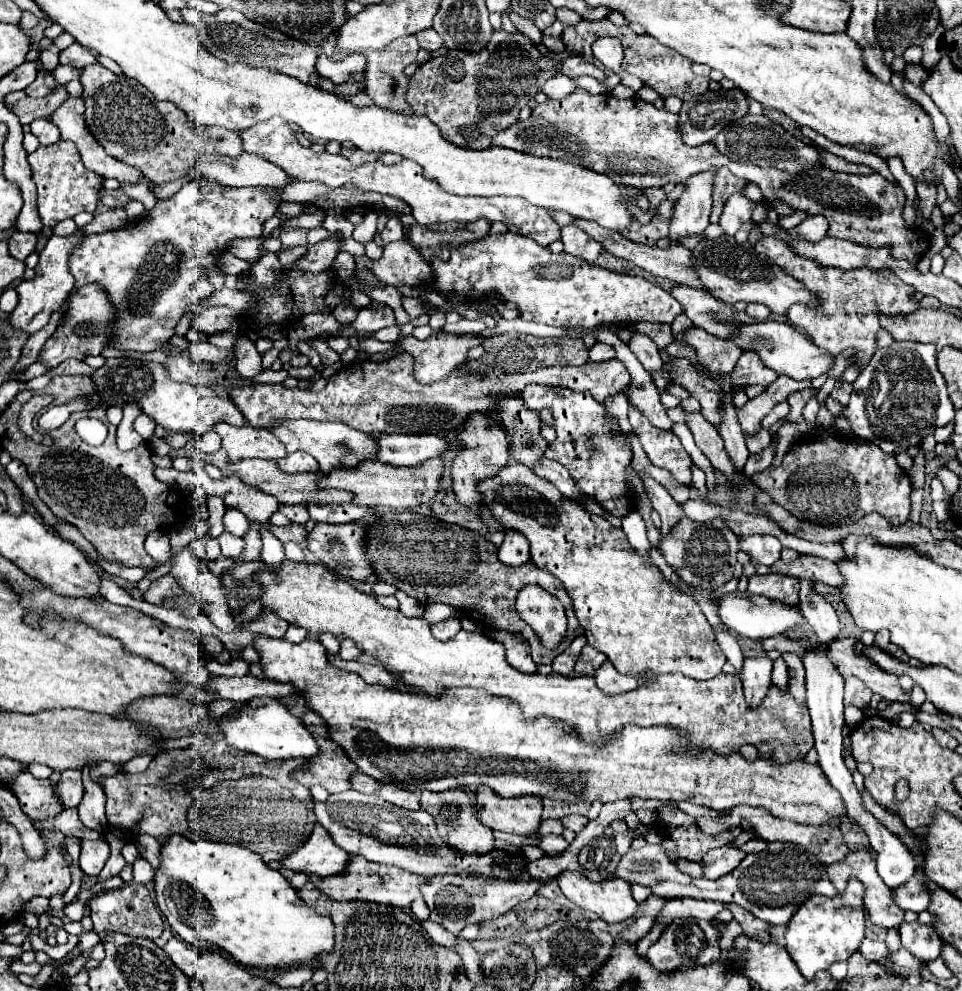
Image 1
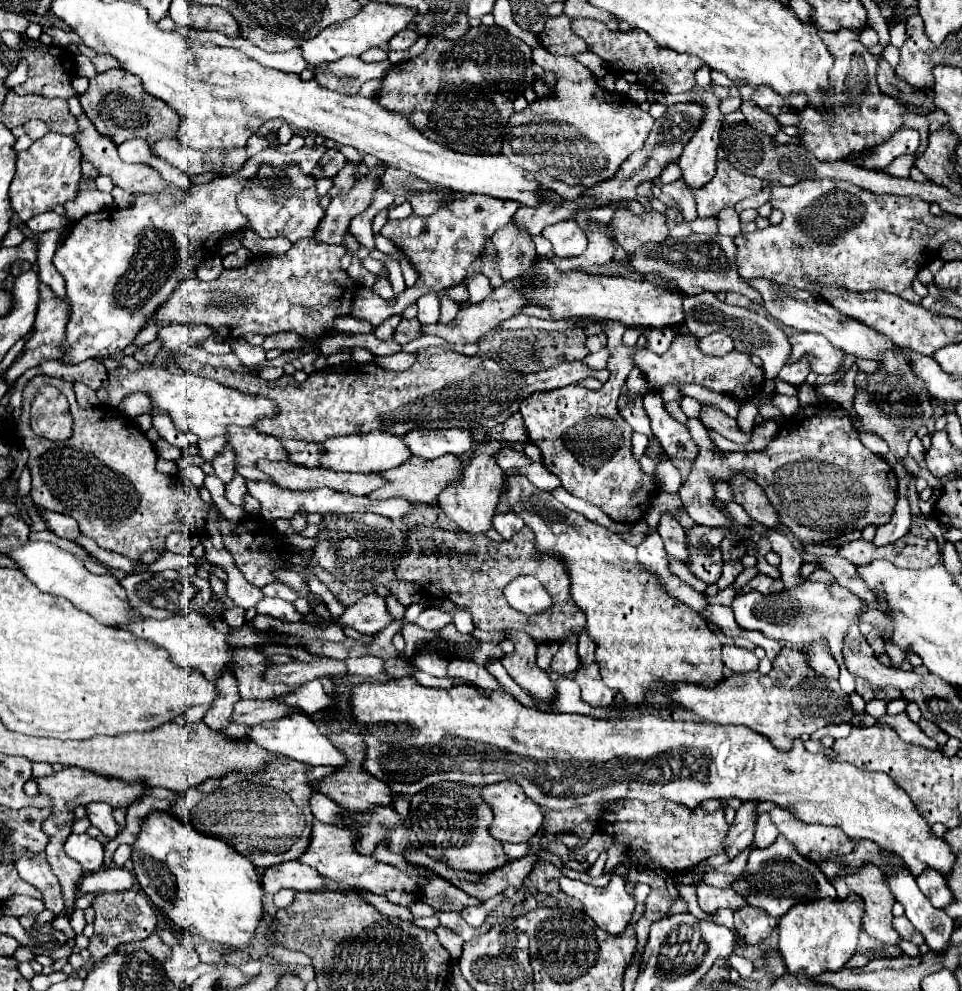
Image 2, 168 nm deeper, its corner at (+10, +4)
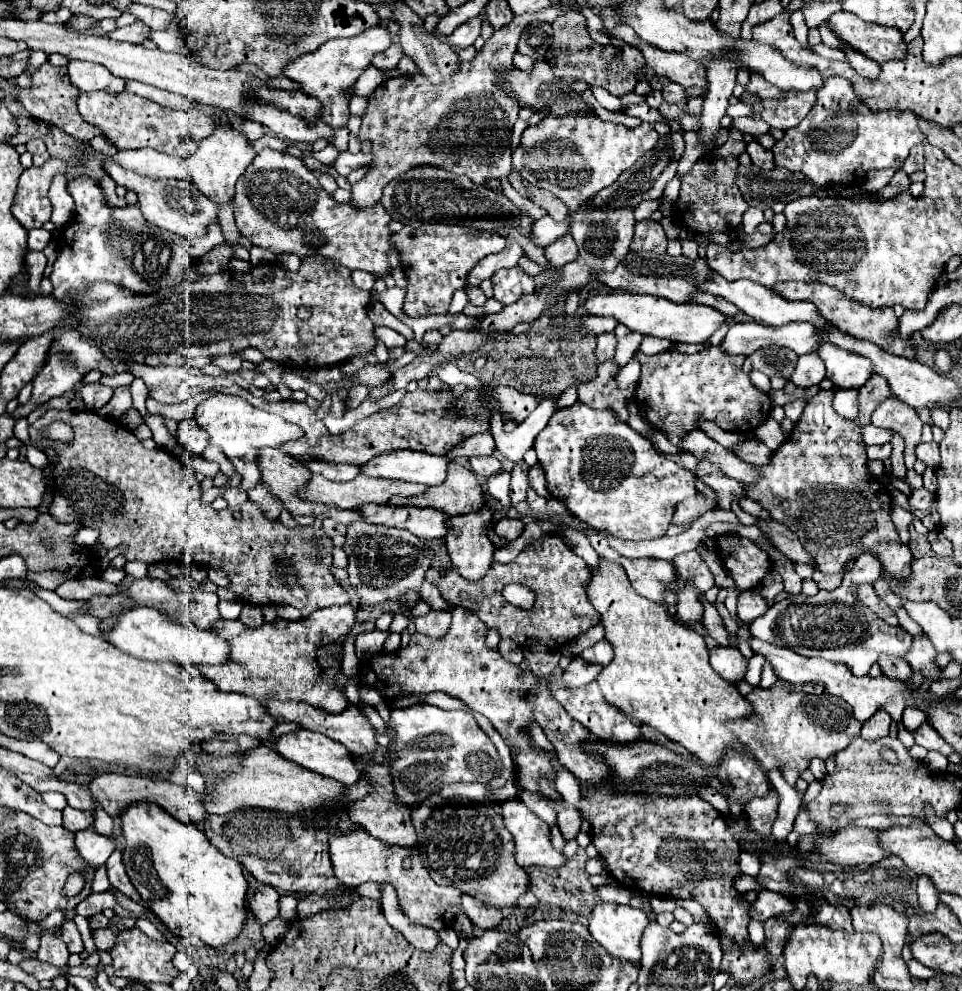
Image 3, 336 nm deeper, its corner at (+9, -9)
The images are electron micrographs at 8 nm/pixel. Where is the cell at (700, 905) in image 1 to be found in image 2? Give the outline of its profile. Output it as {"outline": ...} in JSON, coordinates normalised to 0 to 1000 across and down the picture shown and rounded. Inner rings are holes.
{"outline":[[[728,893],[726,913],[732,921],[742,921],[748,915],[757,915],[757,917],[763,919],[767,915],[773,915],[775,909],[767,901],[763,901],[759,895],[742,897],[742,895],[736,895],[736,893]]]}

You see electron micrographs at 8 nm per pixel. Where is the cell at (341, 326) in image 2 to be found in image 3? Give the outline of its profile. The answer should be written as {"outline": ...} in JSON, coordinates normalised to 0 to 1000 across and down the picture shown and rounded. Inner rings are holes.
{"outline":[[[394,329],[390,331],[390,341],[398,343],[402,351],[409,351],[409,349],[419,349],[419,339],[406,331],[400,331],[400,329]]]}

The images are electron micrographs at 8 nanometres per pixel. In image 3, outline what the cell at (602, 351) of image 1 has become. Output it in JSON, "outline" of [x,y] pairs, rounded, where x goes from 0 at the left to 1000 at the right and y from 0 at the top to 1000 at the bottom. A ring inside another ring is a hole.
{"outline":[[[637,335],[623,337],[621,339],[621,353],[619,353],[619,359],[623,361],[623,365],[629,365],[629,363],[637,361],[639,349],[641,349],[641,341],[639,341]]]}

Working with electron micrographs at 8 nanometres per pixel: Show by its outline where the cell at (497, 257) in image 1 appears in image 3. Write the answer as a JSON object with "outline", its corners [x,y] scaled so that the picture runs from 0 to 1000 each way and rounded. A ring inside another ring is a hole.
{"outline":[[[629,297],[616,299],[608,305],[608,313],[621,319],[637,319],[641,325],[650,327],[656,333],[662,333],[670,339],[683,339],[698,345],[714,345],[714,347],[733,347],[743,333],[752,327],[762,327],[760,321],[745,315],[739,309],[722,307],[722,305],[695,305],[693,301],[679,301],[679,299],[664,299],[664,297]]]}

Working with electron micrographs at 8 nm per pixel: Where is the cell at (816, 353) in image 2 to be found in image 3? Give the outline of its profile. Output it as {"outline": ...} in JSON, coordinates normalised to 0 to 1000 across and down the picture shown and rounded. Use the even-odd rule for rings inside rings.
{"outline":[[[862,345],[851,349],[849,357],[856,361],[860,369],[860,381],[872,392],[893,394],[910,377],[907,367],[903,367],[899,359],[874,353]]]}

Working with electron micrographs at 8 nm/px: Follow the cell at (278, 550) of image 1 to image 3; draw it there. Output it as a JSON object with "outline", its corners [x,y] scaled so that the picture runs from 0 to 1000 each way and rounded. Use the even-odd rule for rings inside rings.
{"outline":[[[223,398],[215,402],[211,408],[205,410],[205,426],[207,430],[217,438],[217,446],[221,450],[230,450],[234,460],[242,466],[244,474],[253,480],[251,494],[259,494],[269,486],[269,472],[267,472],[267,458],[269,452],[288,452],[294,446],[309,444],[315,440],[315,434],[309,428],[302,428],[278,414],[269,414],[263,408],[259,408],[251,400],[240,398]]]}

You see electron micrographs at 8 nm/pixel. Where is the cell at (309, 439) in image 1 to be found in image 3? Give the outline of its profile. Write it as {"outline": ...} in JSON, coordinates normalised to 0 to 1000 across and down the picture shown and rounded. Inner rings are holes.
{"outline":[[[409,454],[375,470],[375,478],[452,490],[463,484],[465,468],[467,462],[458,462],[442,456],[429,456],[429,454]]]}

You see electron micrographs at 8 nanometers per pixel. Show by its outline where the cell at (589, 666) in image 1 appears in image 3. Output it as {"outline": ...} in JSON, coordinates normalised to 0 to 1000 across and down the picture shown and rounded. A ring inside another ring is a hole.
{"outline":[[[625,646],[621,648],[619,652],[610,654],[604,664],[608,664],[610,668],[616,668],[616,670],[625,670],[625,672],[631,672],[635,666],[637,666],[637,654],[633,652],[631,646]]]}

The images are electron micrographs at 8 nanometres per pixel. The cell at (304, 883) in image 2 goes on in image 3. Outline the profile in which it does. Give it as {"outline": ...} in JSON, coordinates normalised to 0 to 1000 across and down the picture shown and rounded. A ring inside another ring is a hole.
{"outline":[[[271,892],[263,904],[259,904],[259,920],[265,924],[265,928],[275,934],[278,930],[282,930],[288,922],[290,922],[290,900],[284,894]]]}

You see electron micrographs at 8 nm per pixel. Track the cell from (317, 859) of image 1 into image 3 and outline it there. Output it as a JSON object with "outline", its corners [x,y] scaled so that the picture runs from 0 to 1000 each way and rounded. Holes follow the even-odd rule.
{"outline":[[[367,840],[367,842],[359,842],[359,844],[344,844],[342,862],[344,862],[346,876],[348,876],[348,884],[354,890],[359,890],[363,896],[369,896],[384,888],[409,892],[413,898],[413,904],[415,904],[417,918],[431,932],[438,932],[438,934],[444,934],[450,938],[458,938],[458,936],[467,936],[471,926],[481,922],[479,898],[452,892],[431,856],[406,854],[406,852],[400,852],[392,846],[388,846],[381,840]],[[421,868],[427,868],[425,876],[419,874]]]}

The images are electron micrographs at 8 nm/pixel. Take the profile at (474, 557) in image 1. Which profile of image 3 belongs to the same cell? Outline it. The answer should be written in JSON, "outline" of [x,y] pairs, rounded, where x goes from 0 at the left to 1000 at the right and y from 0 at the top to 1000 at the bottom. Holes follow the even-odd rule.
{"outline":[[[570,539],[546,551],[533,567],[529,569],[515,567],[508,579],[504,579],[504,583],[500,583],[498,587],[481,585],[475,579],[475,575],[467,575],[465,581],[460,581],[454,587],[454,593],[469,612],[481,612],[488,618],[496,620],[506,634],[517,634],[521,644],[531,644],[542,654],[546,654],[552,650],[554,642],[554,648],[562,648],[577,656],[587,652],[602,640],[610,638],[625,626],[625,622],[621,620],[621,616],[616,616],[616,609],[608,599],[612,583],[614,583],[612,571],[585,547],[585,543],[581,543],[579,539]],[[531,587],[548,589],[558,599],[558,607],[552,618],[540,616],[529,607],[525,607],[521,595]]]}

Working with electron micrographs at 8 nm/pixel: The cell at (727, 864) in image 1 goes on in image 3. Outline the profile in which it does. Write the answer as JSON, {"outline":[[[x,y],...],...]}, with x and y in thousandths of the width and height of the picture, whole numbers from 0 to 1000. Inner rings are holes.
{"outline":[[[799,791],[799,801],[795,801],[795,805],[781,805],[774,811],[774,821],[779,823],[779,831],[787,842],[793,844],[801,842],[801,834],[808,825],[808,813],[810,813],[810,801],[801,791]]]}

